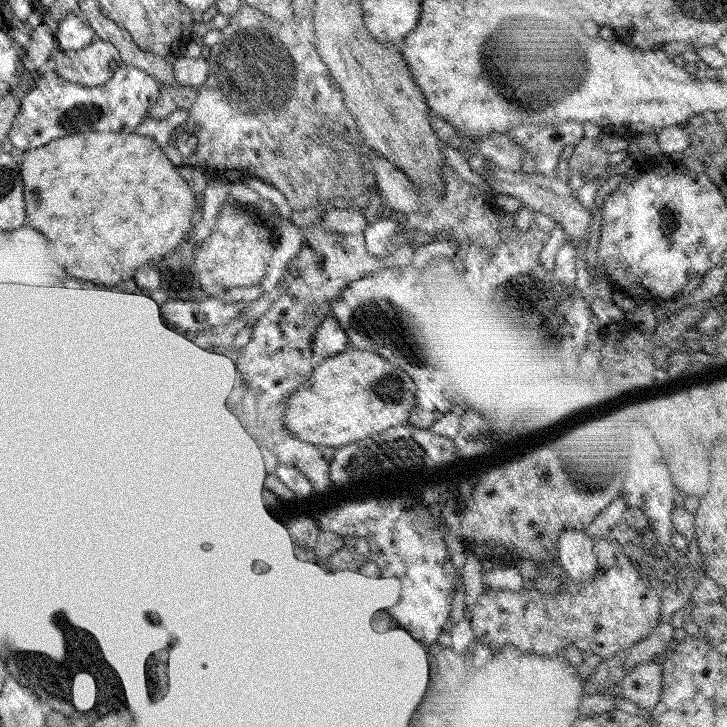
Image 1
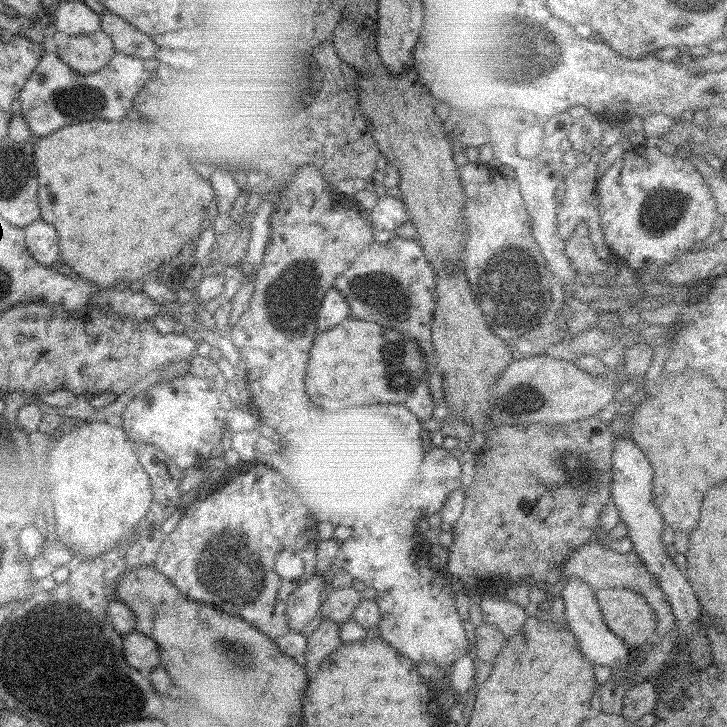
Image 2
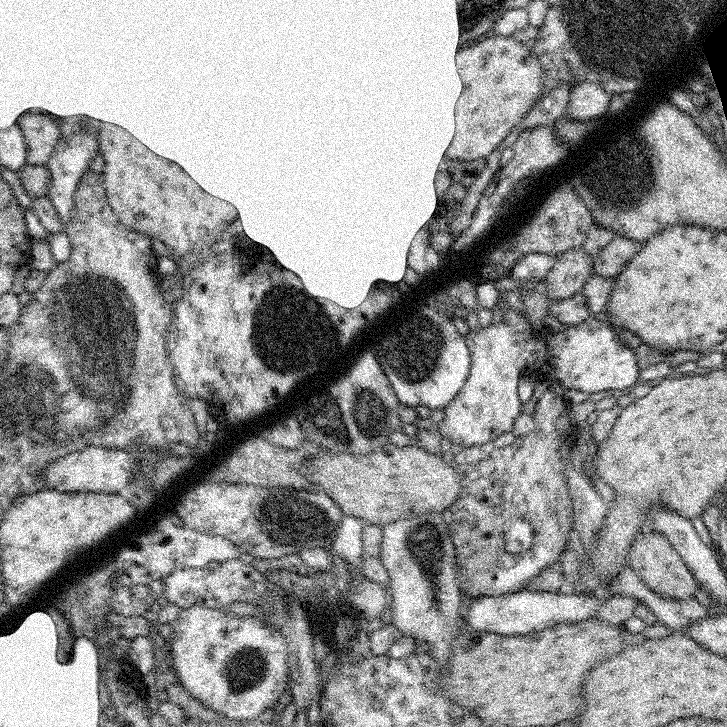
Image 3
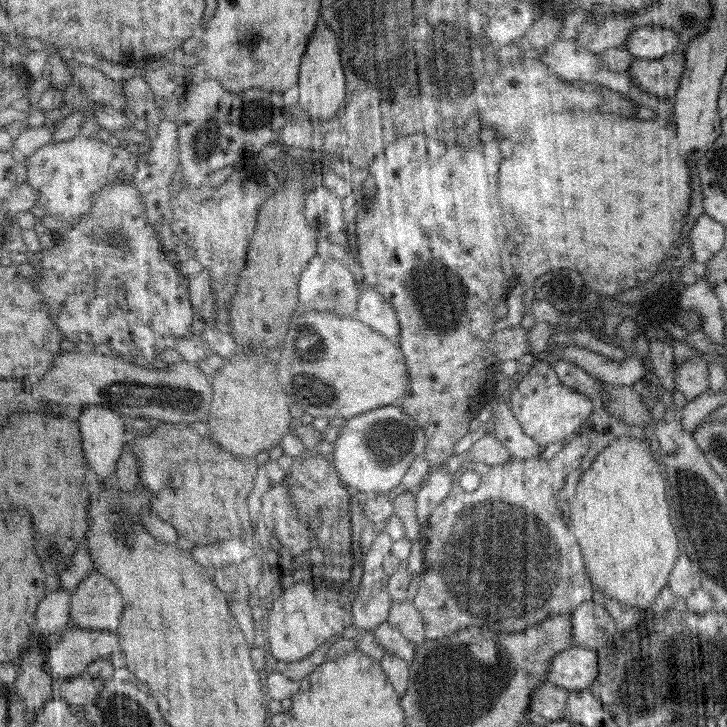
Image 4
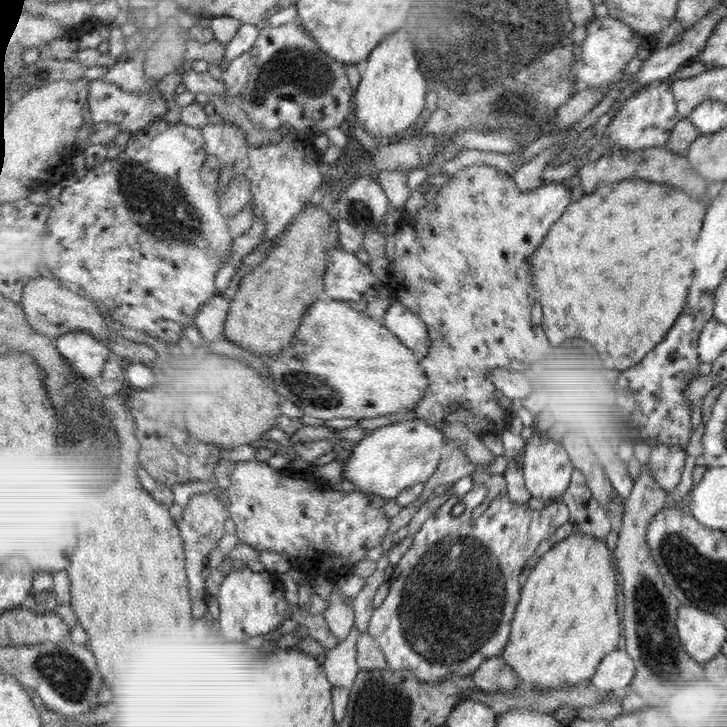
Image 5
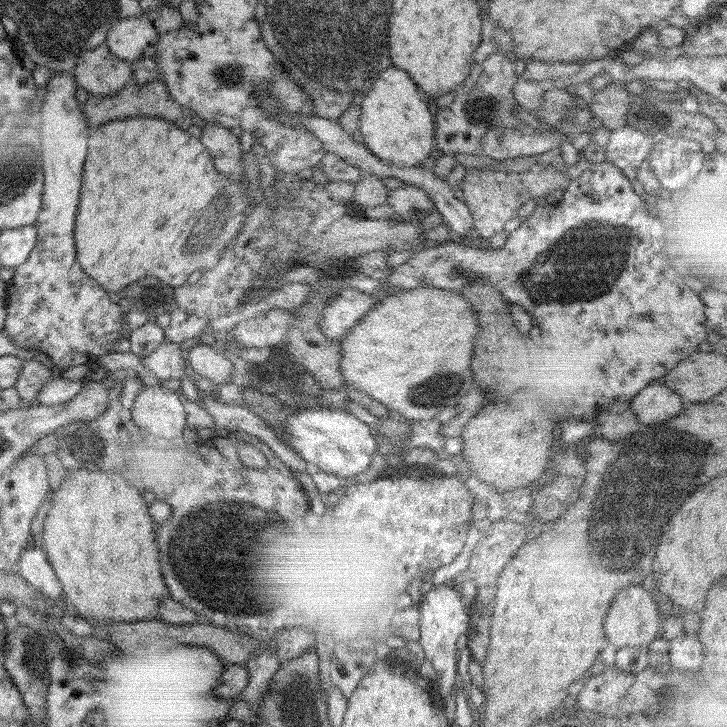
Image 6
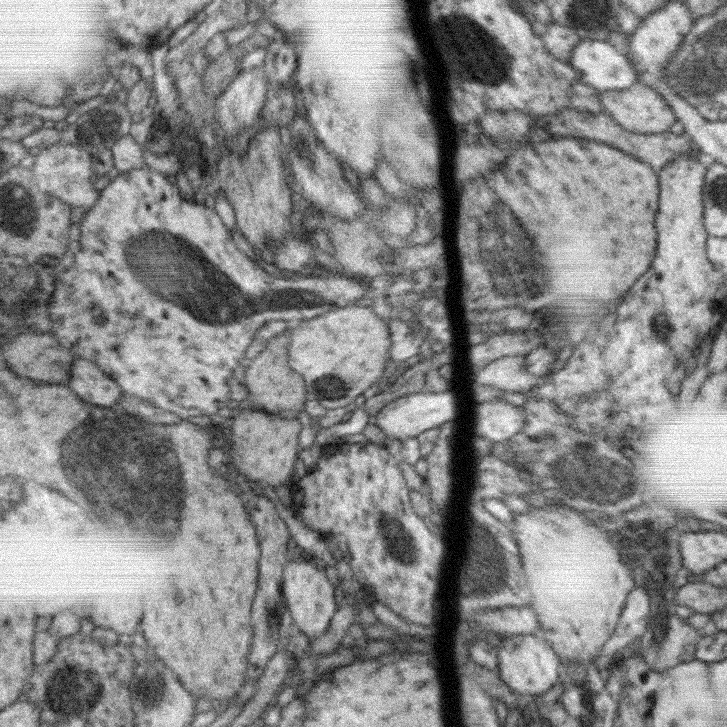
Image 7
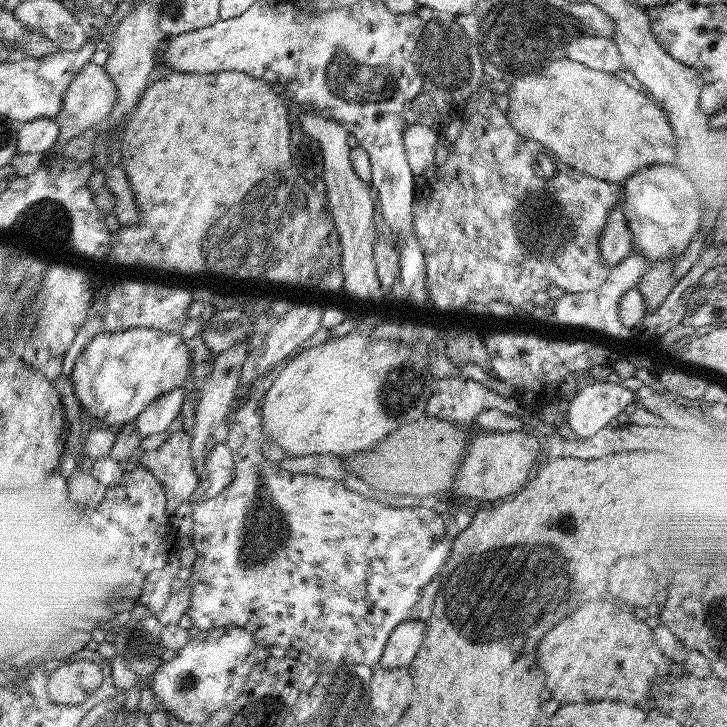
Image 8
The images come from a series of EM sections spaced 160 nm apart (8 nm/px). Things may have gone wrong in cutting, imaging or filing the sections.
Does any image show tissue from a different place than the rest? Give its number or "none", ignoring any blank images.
none

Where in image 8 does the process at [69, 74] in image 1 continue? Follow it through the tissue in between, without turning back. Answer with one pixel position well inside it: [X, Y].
[90, 97]

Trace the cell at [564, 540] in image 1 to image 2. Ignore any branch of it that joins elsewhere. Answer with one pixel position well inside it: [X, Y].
[598, 647]

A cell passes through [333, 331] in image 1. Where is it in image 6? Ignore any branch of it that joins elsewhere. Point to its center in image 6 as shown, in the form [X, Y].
[351, 301]

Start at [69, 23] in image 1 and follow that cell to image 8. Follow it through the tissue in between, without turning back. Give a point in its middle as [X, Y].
[36, 134]

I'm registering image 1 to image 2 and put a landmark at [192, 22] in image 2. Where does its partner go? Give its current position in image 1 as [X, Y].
[180, 29]

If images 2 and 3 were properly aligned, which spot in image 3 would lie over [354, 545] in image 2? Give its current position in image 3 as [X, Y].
[510, 323]

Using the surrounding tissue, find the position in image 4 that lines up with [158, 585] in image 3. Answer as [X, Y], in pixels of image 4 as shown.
[157, 143]

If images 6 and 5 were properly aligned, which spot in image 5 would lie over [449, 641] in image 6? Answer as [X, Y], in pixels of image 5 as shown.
[234, 616]

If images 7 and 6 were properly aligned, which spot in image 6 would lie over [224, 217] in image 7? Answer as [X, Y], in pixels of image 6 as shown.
[520, 208]

